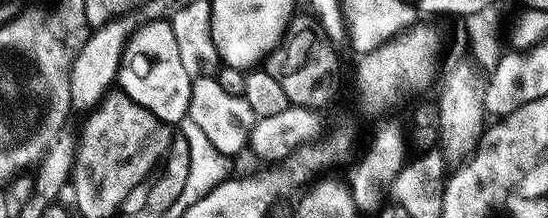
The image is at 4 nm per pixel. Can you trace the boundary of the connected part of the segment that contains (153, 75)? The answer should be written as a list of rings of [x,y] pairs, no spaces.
[[[149,19],[138,24],[125,45],[116,84],[120,92],[139,103],[139,107],[151,111],[155,119],[176,126],[188,118],[193,78],[190,77],[187,67],[183,67],[178,40],[175,39],[175,31],[168,20]]]

